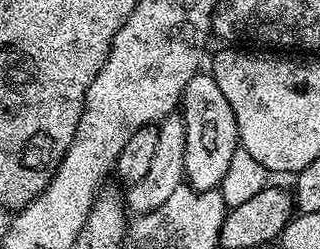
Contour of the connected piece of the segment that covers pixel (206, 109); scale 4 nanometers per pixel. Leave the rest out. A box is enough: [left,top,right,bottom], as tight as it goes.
[181,74,241,190]

